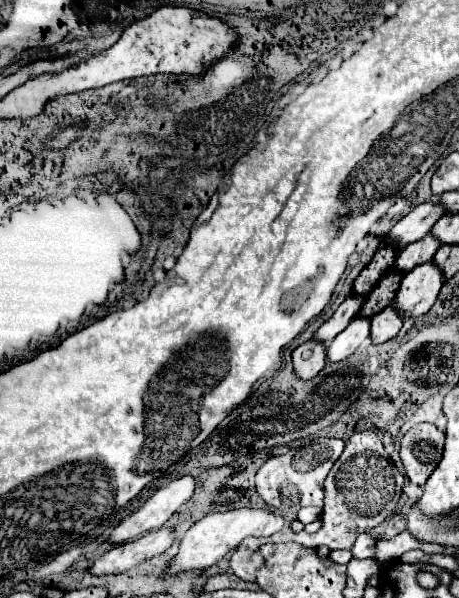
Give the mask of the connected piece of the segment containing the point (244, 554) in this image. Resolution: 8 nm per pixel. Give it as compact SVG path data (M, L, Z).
M249 537L245 539L237 551L233 551L231 557L231 569L233 573L243 581L255 581L255 573L259 567L263 567L264 559L257 553L257 539Z

